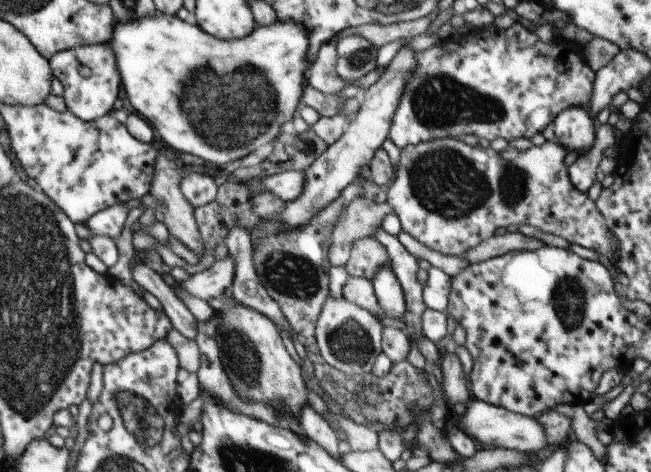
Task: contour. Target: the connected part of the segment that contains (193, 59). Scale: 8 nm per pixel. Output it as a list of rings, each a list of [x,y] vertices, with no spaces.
[[[158,13],[156,16],[152,16],[152,18],[148,18],[148,16],[144,16],[144,18],[138,17],[132,22],[126,22],[126,24],[124,24],[124,21],[117,21],[115,35],[112,36],[112,40],[109,40],[109,42],[110,48],[116,54],[116,62],[118,62],[116,66],[120,70],[124,94],[126,94],[130,106],[154,127],[154,130],[158,132],[158,136],[168,146],[172,146],[178,152],[187,152],[191,156],[193,155],[195,160],[200,163],[228,164],[232,160],[240,160],[268,142],[272,143],[279,133],[282,132],[282,128],[286,125],[289,126],[293,117],[297,115],[298,106],[301,104],[302,92],[304,92],[304,84],[306,84],[307,80],[304,72],[306,72],[309,63],[307,54],[310,40],[308,40],[306,28],[300,26],[300,24],[296,24],[294,20],[277,20],[272,26],[257,26],[256,30],[250,36],[246,36],[246,38],[222,40],[220,37],[215,37],[204,32],[204,29],[200,28],[197,24],[191,25],[184,22],[176,15],[170,16]]]

